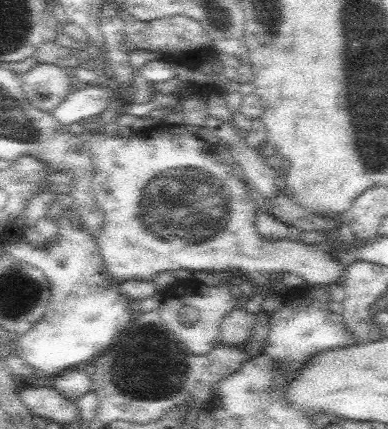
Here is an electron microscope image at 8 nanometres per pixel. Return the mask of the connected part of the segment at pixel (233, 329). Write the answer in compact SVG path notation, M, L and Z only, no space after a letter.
M245 305L231 310L221 323L221 340L227 346L243 345L253 334L256 314L248 312Z

